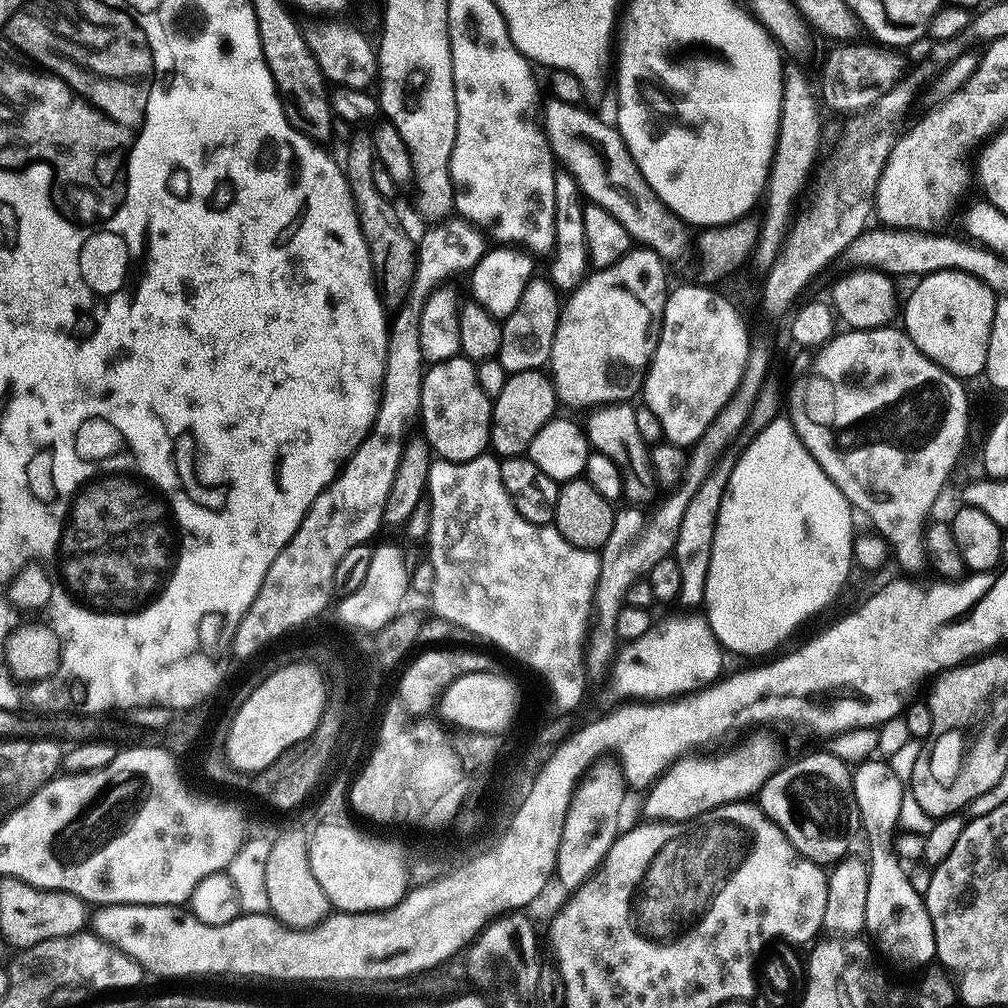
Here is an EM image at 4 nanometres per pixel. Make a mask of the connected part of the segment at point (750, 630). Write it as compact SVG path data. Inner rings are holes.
M791 419L770 421L748 441L744 453L735 457L718 510L702 608L721 649L740 656L767 657L783 649L783 644L799 630L800 624L830 607L843 590L848 571L854 568L854 509L808 453Z

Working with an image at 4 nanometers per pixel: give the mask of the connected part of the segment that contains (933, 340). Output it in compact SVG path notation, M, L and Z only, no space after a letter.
M942 270L932 272L928 276L921 276L915 281L912 293L908 301L903 301L904 324L903 331L907 332L909 338L922 350L924 356L928 356L939 368L945 368L951 376L965 378L964 376L979 377L986 366L986 346L990 346L990 330L994 326L994 314L996 310L997 293L978 278L974 278L965 272L954 270Z

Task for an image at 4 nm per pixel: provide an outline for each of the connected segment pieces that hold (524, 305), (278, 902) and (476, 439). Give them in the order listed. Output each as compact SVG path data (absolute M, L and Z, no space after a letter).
M534 278L526 286L518 306L501 323L501 348L498 355L500 365L508 373L522 370L543 369L551 361L554 334L560 325L562 296L551 279Z
M292 836L275 837L271 843L265 880L271 915L285 928L295 930L315 928L329 915L330 905L322 886L318 886L318 878L314 878L314 870L310 870L307 843L303 839L295 840Z
M463 355L444 360L441 364L433 364L425 371L422 382L422 398L420 399L419 423L424 423L424 436L429 449L439 459L450 462L466 462L485 455L492 438L492 400L478 386L476 364Z

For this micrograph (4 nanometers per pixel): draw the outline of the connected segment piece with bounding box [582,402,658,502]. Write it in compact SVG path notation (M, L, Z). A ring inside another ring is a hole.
M631 403L605 404L591 409L588 421L583 421L584 433L588 436L589 445L595 451L601 452L606 458L610 458L620 467L620 473L624 478L624 496L632 499L632 502L646 502L652 491L657 491L658 485L648 453L650 446L638 434L638 418L636 409Z

